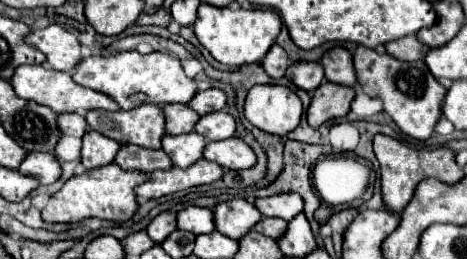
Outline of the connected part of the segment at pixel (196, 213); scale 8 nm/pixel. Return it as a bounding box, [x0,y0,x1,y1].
[178,207,216,235]

